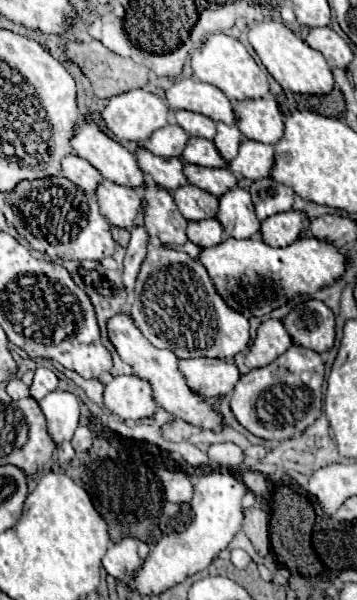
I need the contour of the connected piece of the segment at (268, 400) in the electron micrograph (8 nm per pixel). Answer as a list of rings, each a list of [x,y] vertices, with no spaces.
[[[294,344],[272,364],[240,376],[230,406],[238,422],[254,436],[264,440],[284,440],[290,438],[296,428],[306,428],[318,418],[322,406],[322,382],[324,362],[320,354]]]

